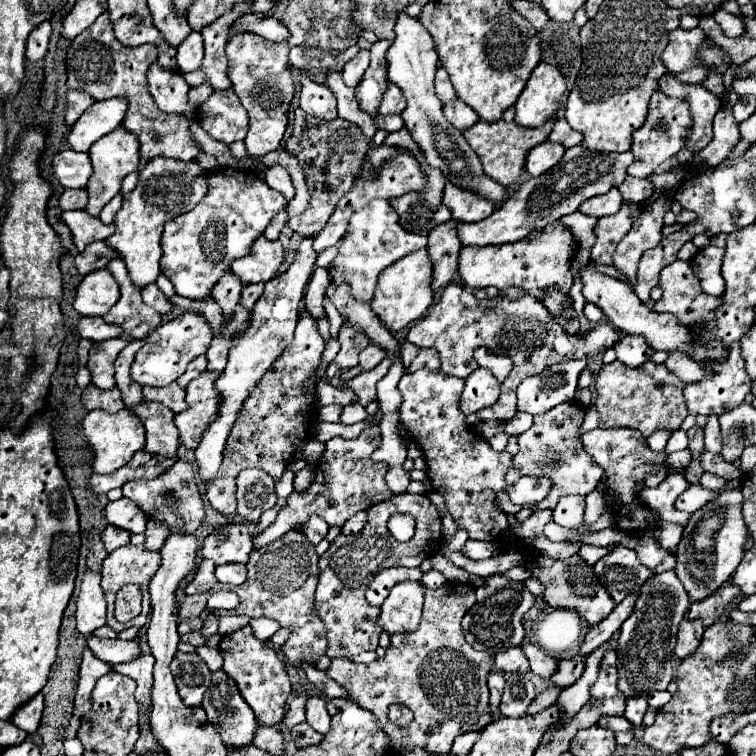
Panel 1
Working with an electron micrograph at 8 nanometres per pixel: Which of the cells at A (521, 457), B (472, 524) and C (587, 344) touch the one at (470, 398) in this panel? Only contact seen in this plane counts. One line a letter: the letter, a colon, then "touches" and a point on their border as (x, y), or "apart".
A: apart
B: touches (460, 398)
C: touches (494, 402)

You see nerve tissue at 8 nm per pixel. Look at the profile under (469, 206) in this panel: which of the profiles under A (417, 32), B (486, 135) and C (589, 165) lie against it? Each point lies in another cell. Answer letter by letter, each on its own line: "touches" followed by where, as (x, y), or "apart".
A: touches (472, 191)
B: apart
C: touches (477, 221)

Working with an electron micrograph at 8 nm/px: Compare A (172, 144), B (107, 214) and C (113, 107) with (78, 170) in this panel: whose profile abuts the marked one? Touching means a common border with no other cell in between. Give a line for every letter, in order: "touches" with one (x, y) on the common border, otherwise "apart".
A: apart
B: apart
C: touches (78, 151)

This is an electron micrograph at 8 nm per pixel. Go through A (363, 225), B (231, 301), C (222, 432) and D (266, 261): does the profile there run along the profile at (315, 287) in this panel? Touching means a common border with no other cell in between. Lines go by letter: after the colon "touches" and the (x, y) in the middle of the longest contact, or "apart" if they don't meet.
A: touches (328, 274)
B: apart
C: touches (306, 286)
D: apart

